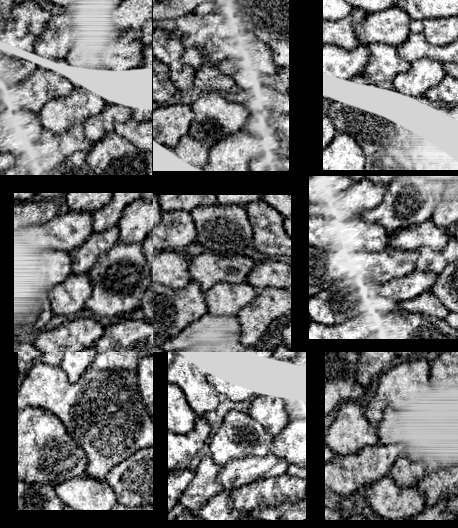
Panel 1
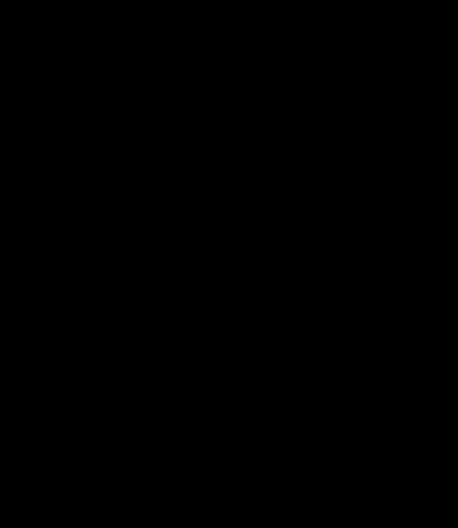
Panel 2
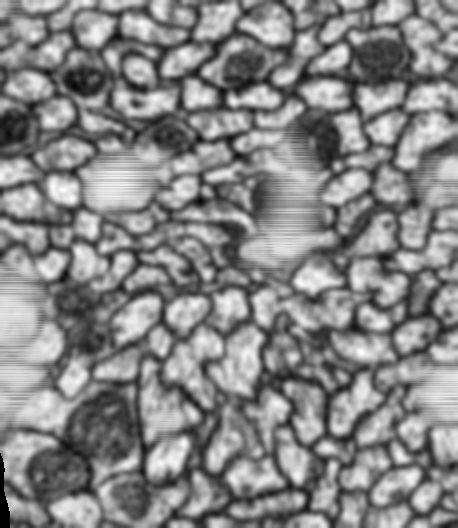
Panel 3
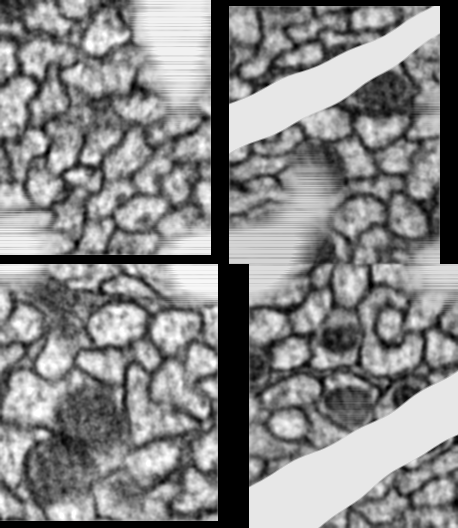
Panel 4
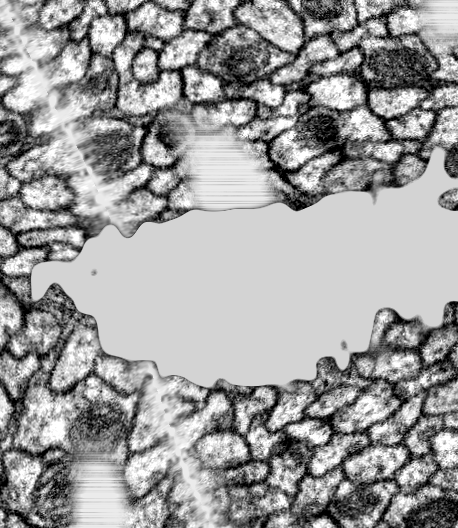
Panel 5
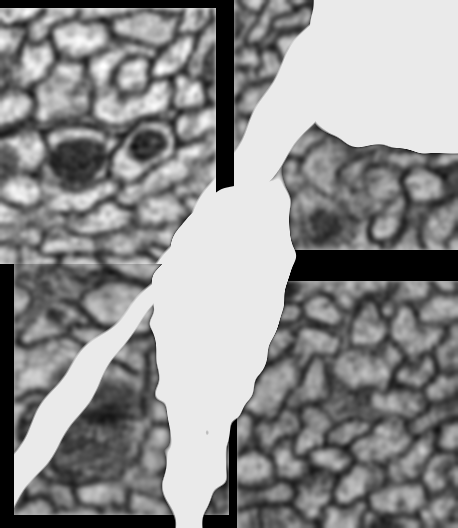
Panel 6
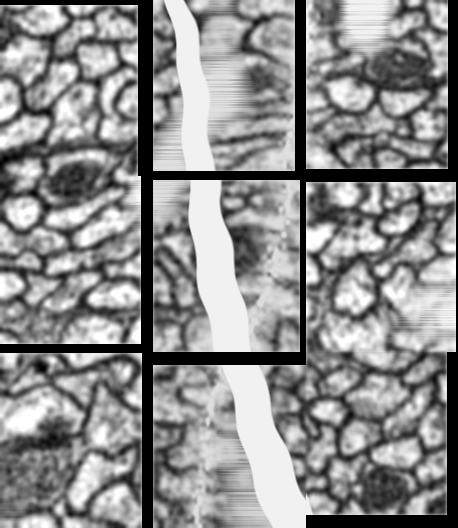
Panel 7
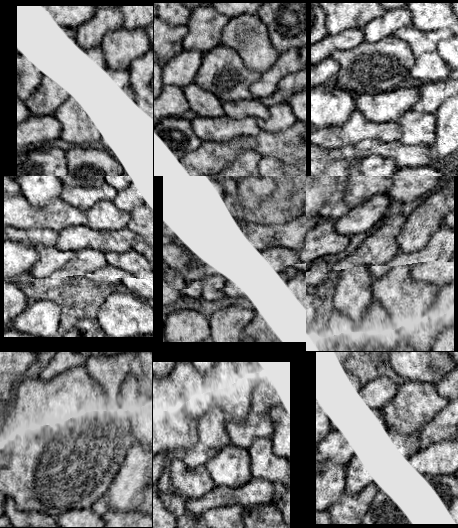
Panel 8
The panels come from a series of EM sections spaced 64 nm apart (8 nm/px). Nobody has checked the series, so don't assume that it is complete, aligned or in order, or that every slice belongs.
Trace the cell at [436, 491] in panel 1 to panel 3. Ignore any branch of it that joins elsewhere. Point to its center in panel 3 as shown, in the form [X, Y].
[414, 335]

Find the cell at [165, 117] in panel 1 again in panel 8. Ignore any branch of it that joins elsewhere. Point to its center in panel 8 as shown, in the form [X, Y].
[184, 330]

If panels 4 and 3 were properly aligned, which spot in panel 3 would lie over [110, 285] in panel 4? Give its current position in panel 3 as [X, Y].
[133, 280]

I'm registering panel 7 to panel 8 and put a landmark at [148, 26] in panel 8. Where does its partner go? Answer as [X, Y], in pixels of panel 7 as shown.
[119, 42]

